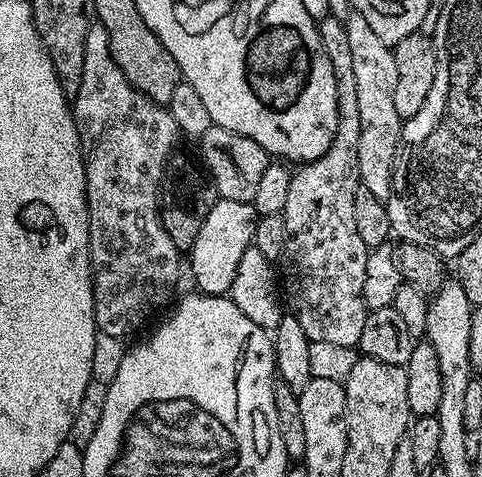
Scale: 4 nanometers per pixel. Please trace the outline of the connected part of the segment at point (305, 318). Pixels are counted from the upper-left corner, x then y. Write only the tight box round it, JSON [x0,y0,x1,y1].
[279,16,371,347]

